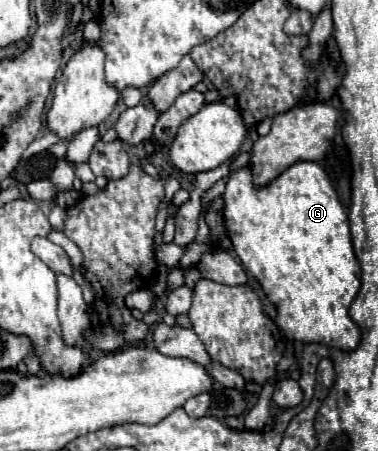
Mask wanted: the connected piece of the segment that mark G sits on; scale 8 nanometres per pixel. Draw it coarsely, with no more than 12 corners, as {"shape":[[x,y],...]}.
{"shape":[[320,161],[231,173],[225,229],[288,340],[353,351],[361,289]]}

